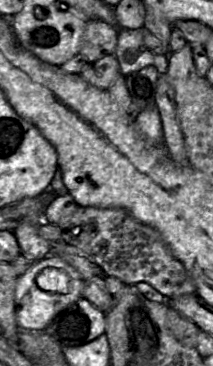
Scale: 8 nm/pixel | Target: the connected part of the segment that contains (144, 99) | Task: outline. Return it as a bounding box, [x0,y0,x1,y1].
[125,65,158,112]

